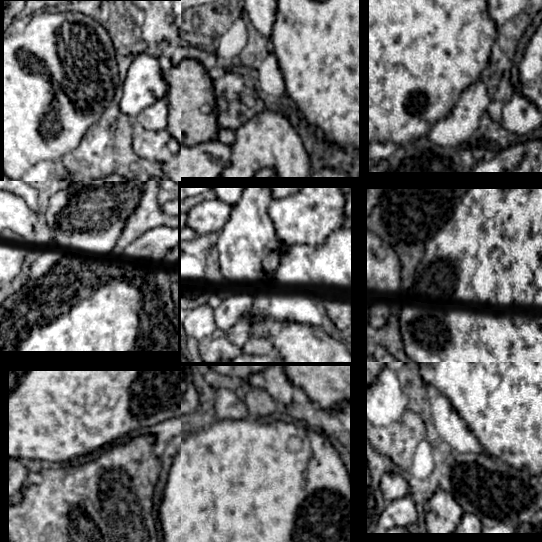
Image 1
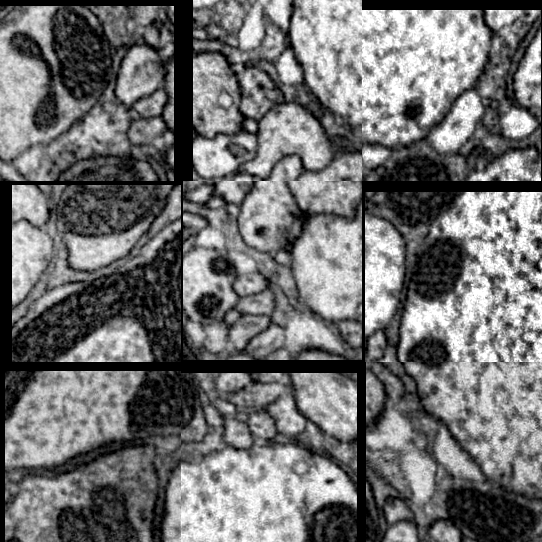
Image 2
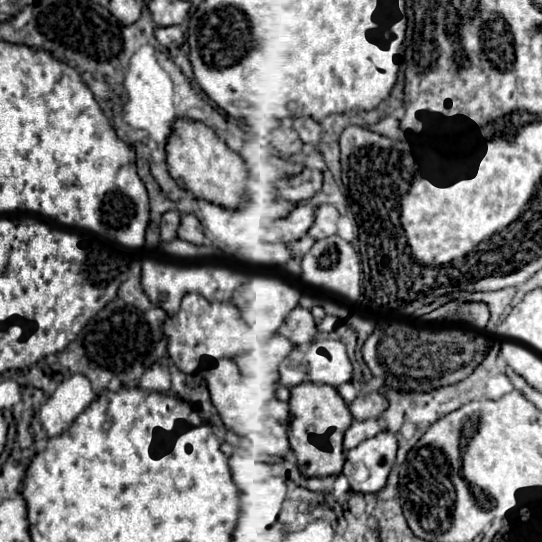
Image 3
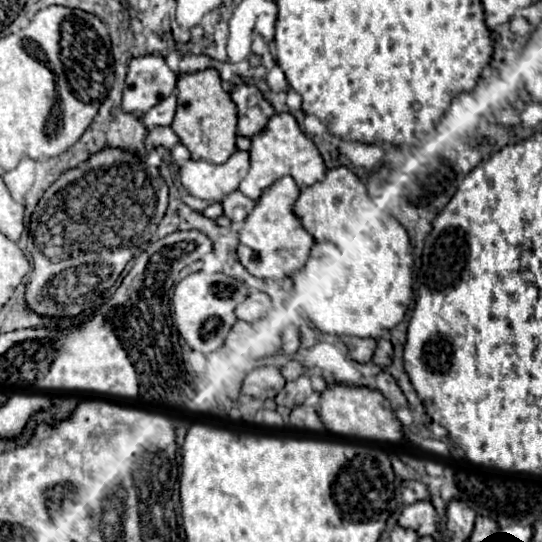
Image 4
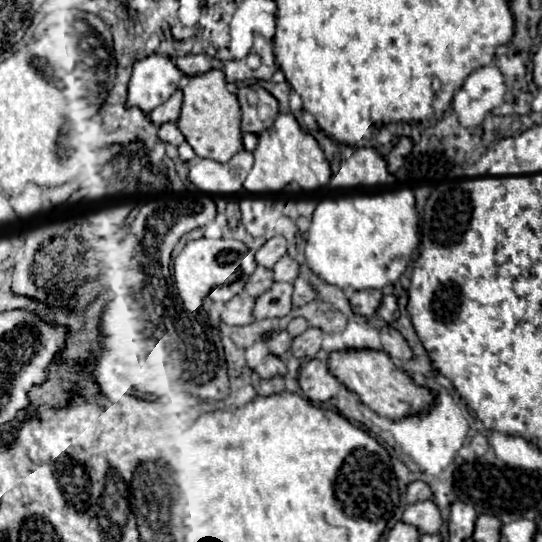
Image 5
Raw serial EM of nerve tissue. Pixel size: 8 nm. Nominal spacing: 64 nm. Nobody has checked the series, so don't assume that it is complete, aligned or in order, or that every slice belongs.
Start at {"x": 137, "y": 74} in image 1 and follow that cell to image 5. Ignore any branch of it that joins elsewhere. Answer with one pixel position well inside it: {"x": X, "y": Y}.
{"x": 153, "y": 81}

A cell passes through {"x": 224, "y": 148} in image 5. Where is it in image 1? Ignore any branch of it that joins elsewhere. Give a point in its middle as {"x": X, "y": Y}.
{"x": 191, "y": 112}

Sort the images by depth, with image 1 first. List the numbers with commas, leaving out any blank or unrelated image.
1, 2, 3, 4, 5

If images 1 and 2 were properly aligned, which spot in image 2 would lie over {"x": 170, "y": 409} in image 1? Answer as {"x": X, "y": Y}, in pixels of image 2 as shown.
{"x": 162, "y": 428}

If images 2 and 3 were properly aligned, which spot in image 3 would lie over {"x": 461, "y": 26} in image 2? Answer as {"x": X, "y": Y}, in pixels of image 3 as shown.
{"x": 54, "y": 501}

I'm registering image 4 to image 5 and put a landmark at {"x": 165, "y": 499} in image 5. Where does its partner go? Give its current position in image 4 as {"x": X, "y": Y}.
{"x": 164, "y": 479}

